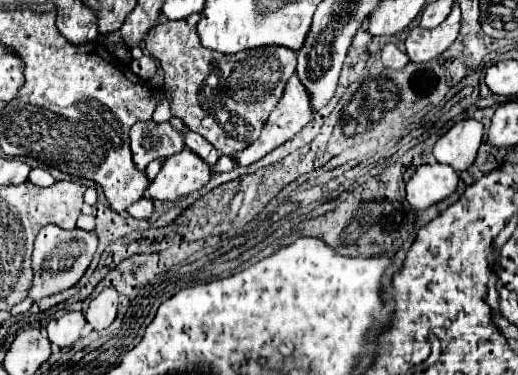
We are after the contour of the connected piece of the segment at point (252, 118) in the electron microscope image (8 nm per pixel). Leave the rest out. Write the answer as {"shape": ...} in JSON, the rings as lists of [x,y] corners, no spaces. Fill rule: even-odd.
{"shape":[[[195,18],[167,20],[157,24],[145,36],[145,48],[159,60],[165,72],[164,89],[171,98],[171,112],[191,132],[201,134],[219,154],[237,154],[259,138],[263,124],[279,104],[285,84],[295,74],[295,52],[283,46],[243,50],[241,54],[217,54],[201,46]],[[209,74],[217,76],[217,86],[207,84]],[[221,110],[229,110],[237,120],[217,120]]]}

